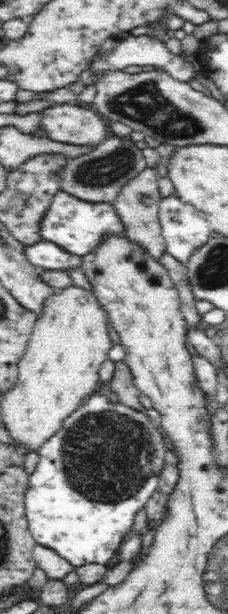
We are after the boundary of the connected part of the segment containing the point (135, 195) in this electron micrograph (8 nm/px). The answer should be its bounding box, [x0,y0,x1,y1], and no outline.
[112,143,177,260]

